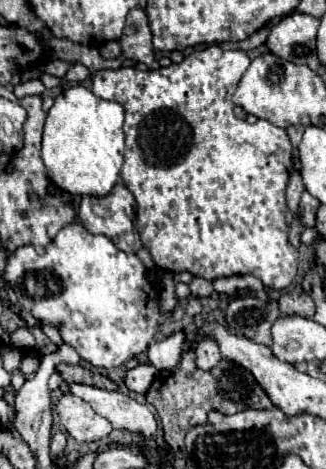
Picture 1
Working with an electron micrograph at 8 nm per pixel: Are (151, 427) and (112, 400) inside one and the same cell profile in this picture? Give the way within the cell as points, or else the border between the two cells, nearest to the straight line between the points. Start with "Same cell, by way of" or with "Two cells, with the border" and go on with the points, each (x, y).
Same cell, by way of (129, 418)

